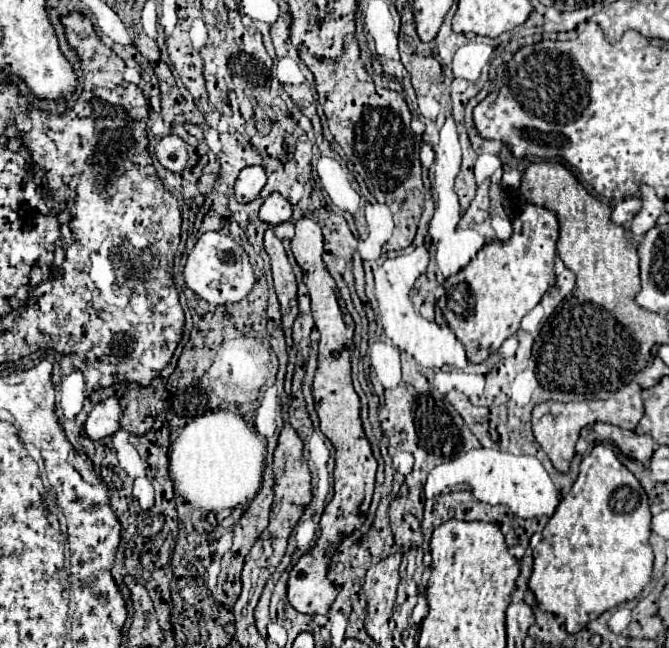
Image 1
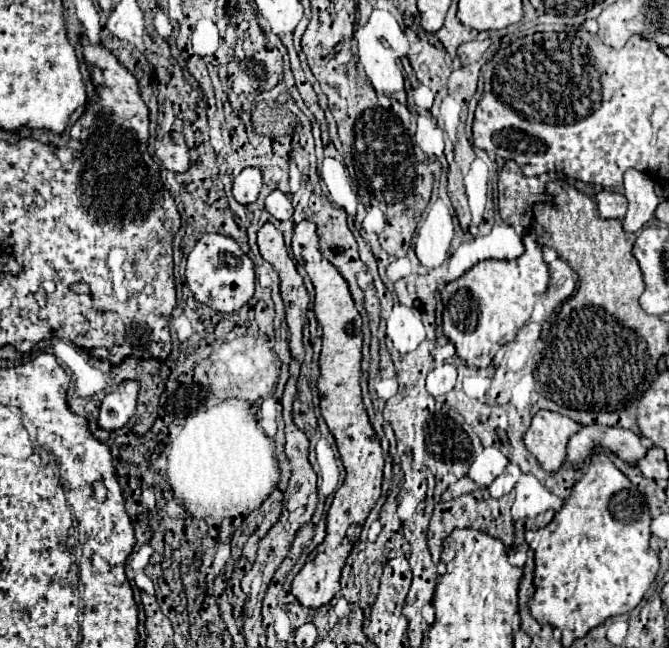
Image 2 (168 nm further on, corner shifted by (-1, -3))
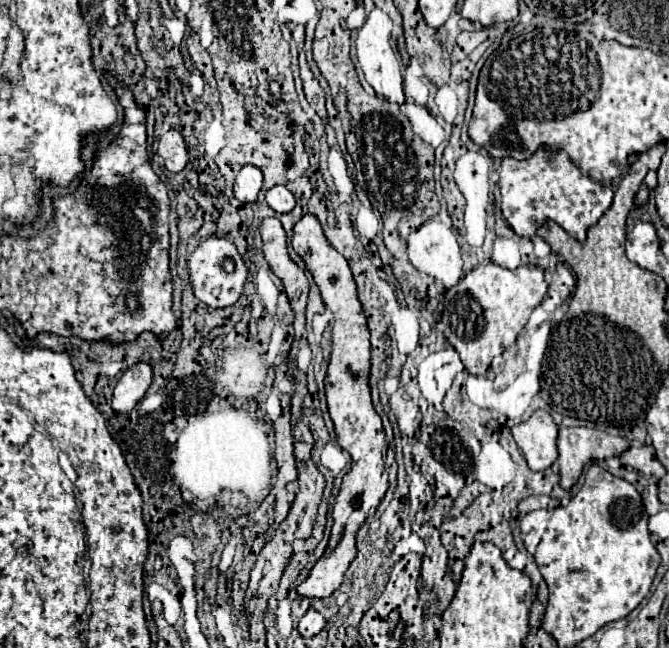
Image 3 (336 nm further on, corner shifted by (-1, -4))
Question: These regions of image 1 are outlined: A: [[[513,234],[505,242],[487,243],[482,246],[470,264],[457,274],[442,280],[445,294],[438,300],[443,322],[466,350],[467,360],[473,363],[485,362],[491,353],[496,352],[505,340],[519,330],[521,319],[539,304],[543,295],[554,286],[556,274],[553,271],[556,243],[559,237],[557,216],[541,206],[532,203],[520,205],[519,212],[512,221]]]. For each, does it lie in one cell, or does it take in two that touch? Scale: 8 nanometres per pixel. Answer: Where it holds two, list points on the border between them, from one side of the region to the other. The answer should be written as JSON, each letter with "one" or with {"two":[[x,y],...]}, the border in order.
{"A":"one"}

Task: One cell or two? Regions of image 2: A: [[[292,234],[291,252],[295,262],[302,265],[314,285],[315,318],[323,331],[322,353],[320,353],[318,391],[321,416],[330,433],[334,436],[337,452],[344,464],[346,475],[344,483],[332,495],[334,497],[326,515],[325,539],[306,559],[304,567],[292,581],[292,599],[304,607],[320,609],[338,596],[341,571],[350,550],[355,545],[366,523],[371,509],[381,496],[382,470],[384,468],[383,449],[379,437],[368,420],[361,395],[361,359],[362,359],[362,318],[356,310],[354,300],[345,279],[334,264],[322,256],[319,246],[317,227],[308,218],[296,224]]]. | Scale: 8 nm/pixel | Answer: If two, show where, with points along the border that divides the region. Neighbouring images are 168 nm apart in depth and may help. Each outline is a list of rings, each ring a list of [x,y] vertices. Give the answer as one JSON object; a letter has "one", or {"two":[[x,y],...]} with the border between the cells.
{"A":"one"}

